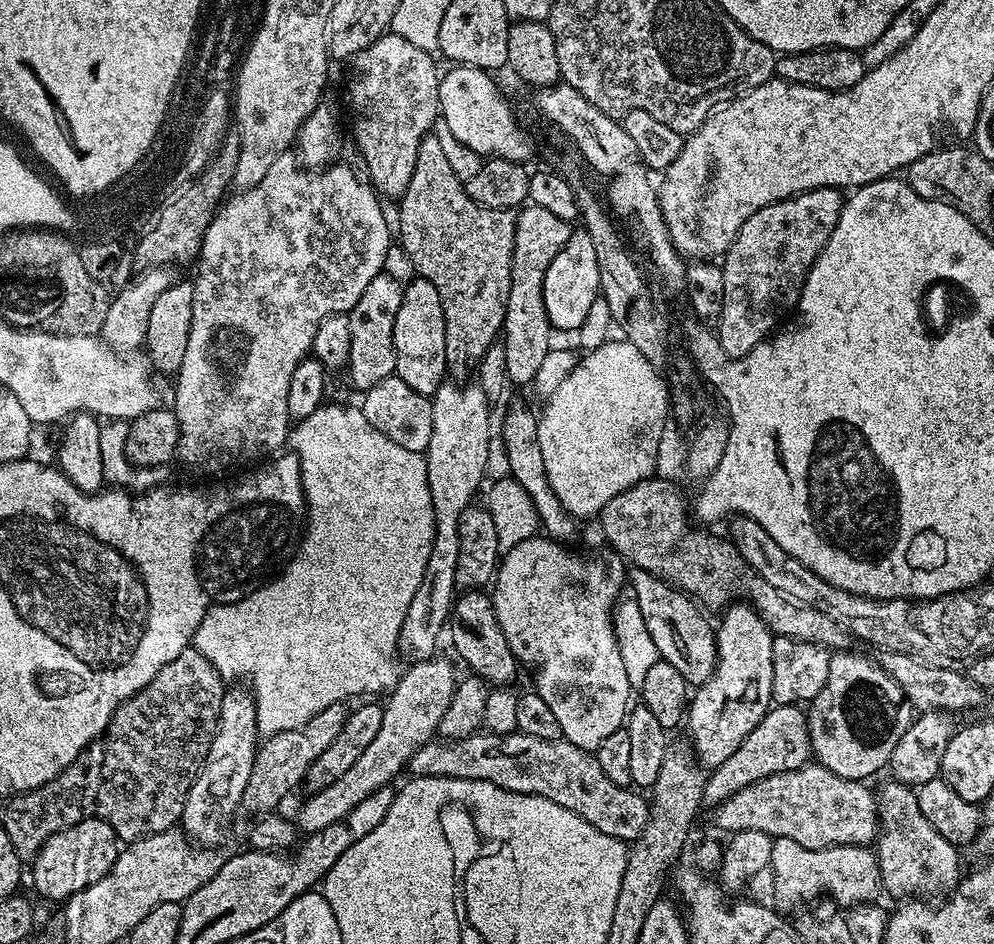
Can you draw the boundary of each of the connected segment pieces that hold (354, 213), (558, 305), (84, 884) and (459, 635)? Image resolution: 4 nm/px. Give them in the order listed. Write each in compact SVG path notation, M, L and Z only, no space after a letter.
M291 151L283 152L266 170L262 180L240 190L237 196L229 195L213 215L210 226L204 235L196 268L194 290L194 316L190 318L190 338L186 338L186 354L182 354L182 366L175 373L176 404L174 411L180 427L180 440L176 444L176 456L188 468L196 472L228 472L231 468L240 468L243 464L255 465L285 447L290 436L290 417L286 406L286 394L290 394L290 374L294 366L311 353L314 334L318 326L328 316L339 316L352 311L352 307L362 298L362 290L370 286L370 278L385 271L384 259L388 256L388 220L380 209L381 197L367 179L356 177L352 168L339 162L328 164L323 170L309 170Z
M573 230L566 246L554 254L550 270L544 279L544 305L553 329L572 332L588 320L592 307L598 304L600 279L598 278L598 258L594 255L594 242L590 234L583 230Z
M83 820L54 834L40 847L30 864L30 880L32 876L38 895L64 902L102 879L114 866L117 855L118 841L114 829L105 820Z
M464 590L455 597L451 609L450 629L456 652L469 664L471 675L481 676L489 686L508 686L518 669L516 655L510 650L502 626L498 626L498 614L494 614L492 597L484 590Z

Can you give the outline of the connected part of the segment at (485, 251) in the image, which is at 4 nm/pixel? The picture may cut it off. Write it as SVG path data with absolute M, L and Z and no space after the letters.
M435 134L422 138L418 146L418 162L414 162L414 174L410 174L410 182L403 196L399 197L398 204L400 244L409 262L416 267L415 275L432 283L434 290L438 290L438 298L442 298L442 314L446 322L447 375L456 382L467 381L471 377L468 375L477 371L486 350L491 344L497 343L504 327L506 302L510 294L516 212L511 208L490 210L474 203L466 194L464 181L450 167Z

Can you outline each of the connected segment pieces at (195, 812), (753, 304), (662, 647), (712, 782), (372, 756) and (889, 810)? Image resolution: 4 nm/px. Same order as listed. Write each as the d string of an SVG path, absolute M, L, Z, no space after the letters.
M225 691L220 721L210 742L210 750L196 775L196 781L190 786L190 794L186 794L180 824L183 831L200 846L220 846L223 842L232 824L232 811L241 807L244 791L254 770L258 751L256 698L244 692Z
M815 188L813 192L799 192L797 196L789 196L787 200L774 202L750 214L750 218L742 222L742 230L738 230L734 242L722 257L724 297L718 335L719 351L723 355L725 352L728 360L737 360L750 354L754 346L768 339L770 333L777 327L775 324L788 311L791 313L799 305L804 280L814 266L816 255L826 246L830 234L834 234L834 226L838 226L838 218L844 209L845 199L845 193L839 188Z
M633 567L627 573L626 580L630 588L632 584L632 592L636 595L634 603L641 612L650 638L654 640L659 659L670 662L670 666L674 666L674 670L678 670L678 674L682 674L682 678L686 678L689 685L699 686L707 682L716 669L716 634L713 625L708 625L707 618L703 616L705 613L698 607L697 601L669 584L667 580L638 567Z
M782 704L769 708L764 720L746 734L742 746L726 758L717 768L707 773L704 781L705 805L718 806L726 798L738 794L750 782L758 782L762 778L770 778L770 774L782 774L790 770L798 770L809 763L812 756L812 743L808 733L808 718L803 707L795 704Z
M433 656L429 659L421 659L414 662L404 674L397 679L395 686L391 689L391 696L388 702L384 704L382 725L378 730L377 737L366 746L366 751L358 758L354 765L346 770L342 777L336 779L330 786L321 788L312 794L312 797L305 802L300 808L300 813L294 816L295 827L301 833L311 834L322 830L326 826L334 825L341 821L354 808L362 802L364 798L368 798L380 788L387 787L400 772L407 767L410 758L414 753L427 744L435 737L439 731L442 715L446 712L450 702L453 700L453 691L458 683L458 675L456 676L453 666L440 656Z
M889 779L889 784L884 784L878 788L876 798L876 809L880 811L880 832L878 845L878 859L880 862L880 879L883 891L889 892L892 896L899 898L940 898L956 889L956 885L962 879L960 872L960 856L957 845L952 844L922 814L918 806L918 798L915 791L909 785L900 783L899 780Z

